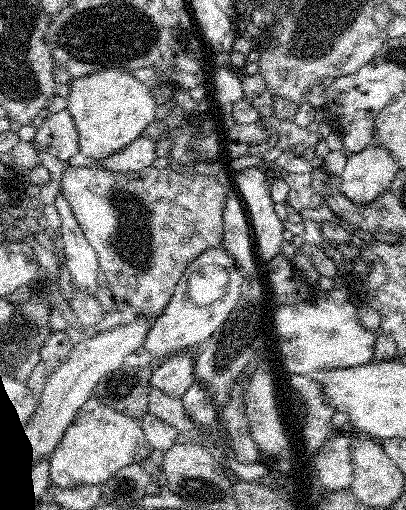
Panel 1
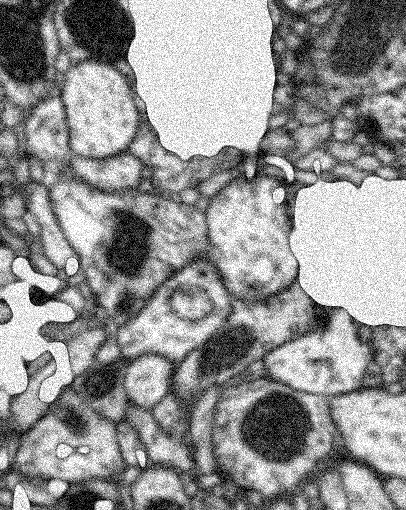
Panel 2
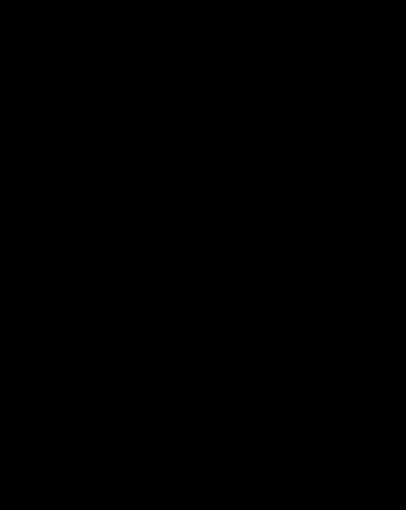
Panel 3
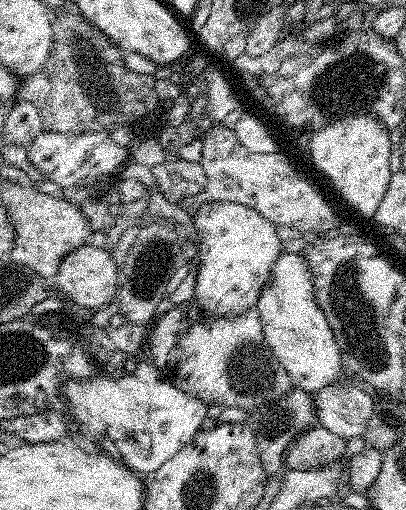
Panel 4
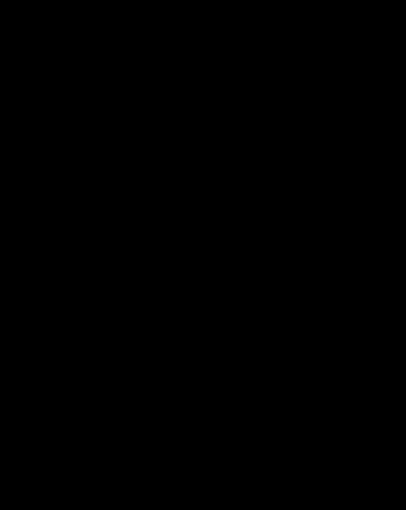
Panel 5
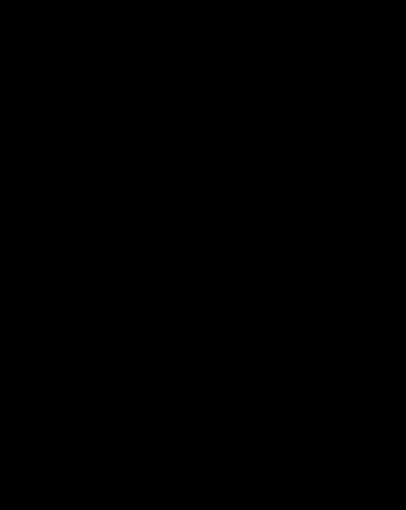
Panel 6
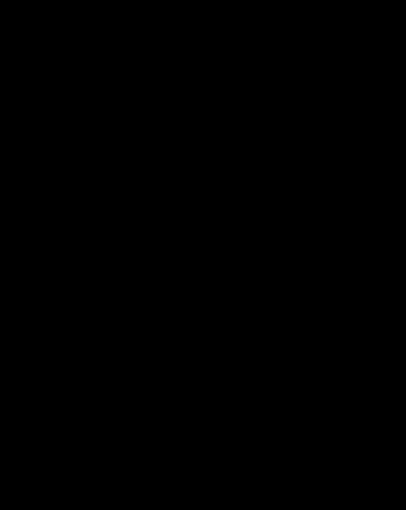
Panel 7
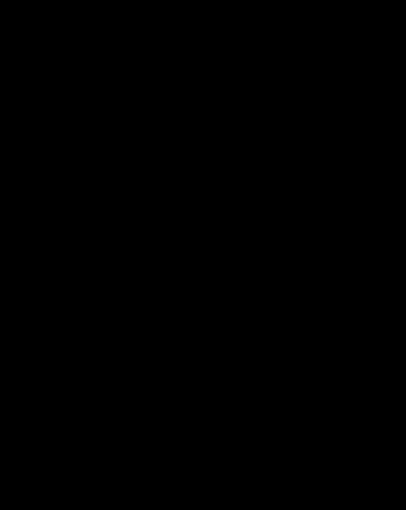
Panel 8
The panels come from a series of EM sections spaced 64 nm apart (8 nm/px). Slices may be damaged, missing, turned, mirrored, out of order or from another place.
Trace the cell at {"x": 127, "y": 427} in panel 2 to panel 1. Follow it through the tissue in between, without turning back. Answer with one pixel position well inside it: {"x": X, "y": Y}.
{"x": 160, "y": 436}

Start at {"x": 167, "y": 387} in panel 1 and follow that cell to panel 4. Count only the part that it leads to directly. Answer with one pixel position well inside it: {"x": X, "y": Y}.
{"x": 342, "y": 409}

